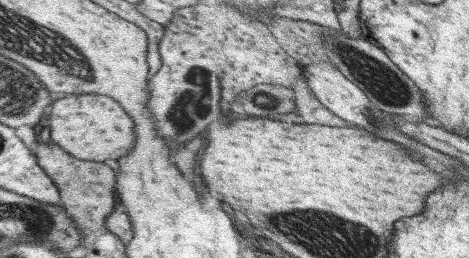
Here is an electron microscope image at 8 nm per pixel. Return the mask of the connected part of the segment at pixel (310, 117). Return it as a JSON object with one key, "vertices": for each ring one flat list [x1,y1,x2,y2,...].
{"vertices":[[298,80,290,89,293,90,295,112,302,117,304,123,326,124,326,126,352,126,353,123,340,118,325,104,322,104,307,82]]}

